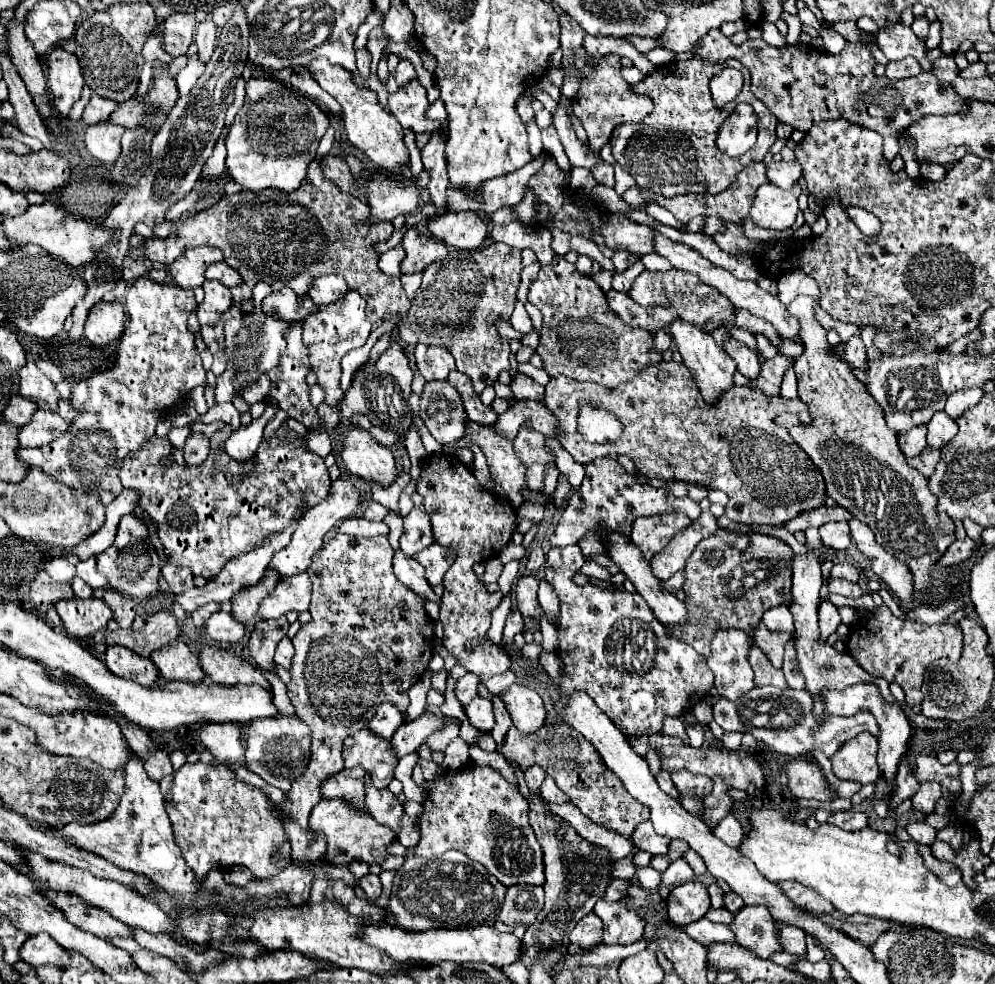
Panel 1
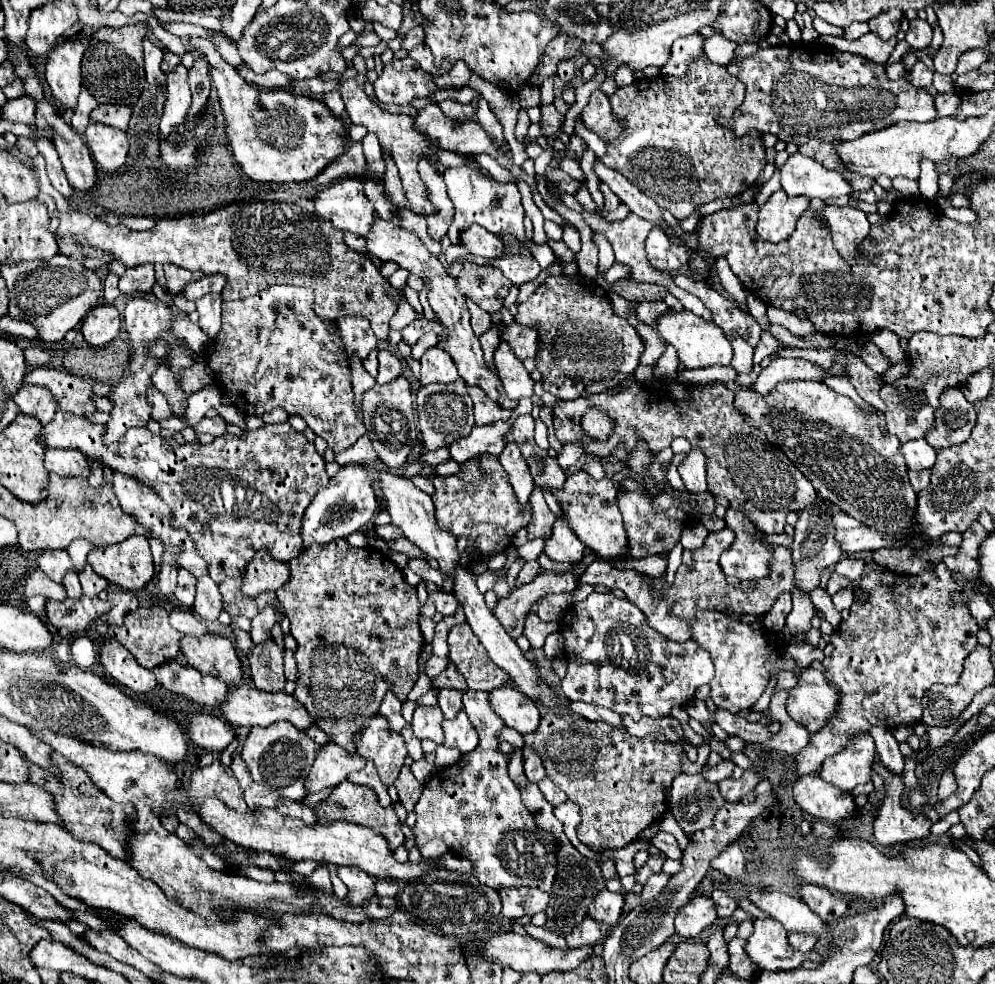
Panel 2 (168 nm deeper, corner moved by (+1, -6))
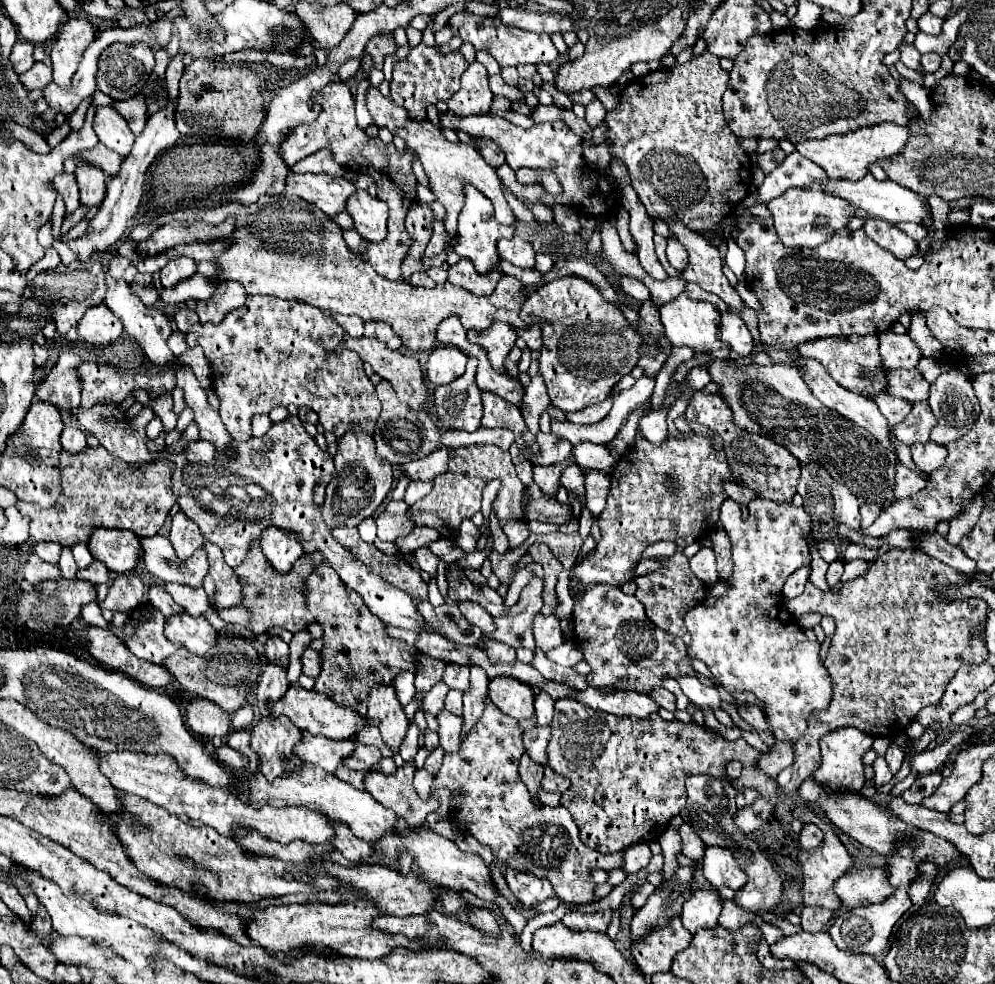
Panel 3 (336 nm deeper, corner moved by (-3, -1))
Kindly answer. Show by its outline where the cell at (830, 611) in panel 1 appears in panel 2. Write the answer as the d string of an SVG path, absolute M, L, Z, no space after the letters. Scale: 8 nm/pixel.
M841 590L841 592L837 592L835 596L833 596L833 604L835 604L835 608L841 612L841 610L845 610L845 608L851 608L851 604L853 604L853 592L849 590Z

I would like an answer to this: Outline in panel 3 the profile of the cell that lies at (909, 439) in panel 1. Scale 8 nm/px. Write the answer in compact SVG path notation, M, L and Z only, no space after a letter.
M933 441L929 443L917 443L911 447L913 461L923 473L933 473L939 469L947 457L947 449L943 445L937 445Z

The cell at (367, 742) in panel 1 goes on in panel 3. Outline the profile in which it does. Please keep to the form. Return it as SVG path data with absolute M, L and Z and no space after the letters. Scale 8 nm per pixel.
M375 685L369 693L369 717L381 719L379 731L383 741L393 749L399 751L399 743L403 743L407 733L407 717L403 705L397 701L393 693L393 685Z

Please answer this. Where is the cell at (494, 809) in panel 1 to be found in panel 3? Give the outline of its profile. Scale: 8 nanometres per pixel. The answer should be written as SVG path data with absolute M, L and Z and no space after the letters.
M487 701L483 717L461 743L461 749L457 753L445 753L433 787L449 787L451 793L457 789L465 791L461 807L455 811L453 819L463 833L469 833L491 847L497 861L507 863L517 871L549 879L557 897L565 903L589 903L595 889L589 871L595 867L605 871L621 867L624 851L601 855L585 847L571 813L563 805L537 805L533 797L529 797L517 771L523 753L523 731L519 723L513 721L513 717L505 717L505 713Z

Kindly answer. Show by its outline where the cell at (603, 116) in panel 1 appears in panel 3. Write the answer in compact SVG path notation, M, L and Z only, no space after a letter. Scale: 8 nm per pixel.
M595 99L593 103L587 105L587 117L585 117L585 121L587 121L587 125L591 129L595 129L597 125L601 125L605 121L605 107L601 105L599 99Z

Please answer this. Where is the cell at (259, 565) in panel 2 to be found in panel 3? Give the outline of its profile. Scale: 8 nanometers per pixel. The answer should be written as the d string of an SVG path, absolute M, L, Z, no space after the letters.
M269 527L261 533L261 549L273 569L279 573L287 573L293 563L305 553L303 545L293 533L285 533L277 527Z

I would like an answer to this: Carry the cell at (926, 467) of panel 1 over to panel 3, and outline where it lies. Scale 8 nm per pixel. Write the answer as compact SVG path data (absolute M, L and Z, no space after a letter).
M899 463L895 471L897 471L897 473L895 473L895 487L893 487L893 493L895 493L897 499L913 497L915 493L919 493L919 491L927 485L925 479L921 479L915 471L907 469L903 463Z

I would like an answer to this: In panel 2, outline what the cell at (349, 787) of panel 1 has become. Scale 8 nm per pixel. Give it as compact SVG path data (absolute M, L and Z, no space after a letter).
M323 746L315 758L315 764L307 778L307 790L309 792L321 792L325 788L335 788L351 772L357 772L365 768L365 760L357 754L347 754L339 746Z

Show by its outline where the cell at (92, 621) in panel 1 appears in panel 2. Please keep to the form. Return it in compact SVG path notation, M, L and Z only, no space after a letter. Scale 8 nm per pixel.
M65 598L63 602L47 600L47 618L55 628L65 628L69 632L87 630L93 620L101 618L109 610L109 602L101 598Z

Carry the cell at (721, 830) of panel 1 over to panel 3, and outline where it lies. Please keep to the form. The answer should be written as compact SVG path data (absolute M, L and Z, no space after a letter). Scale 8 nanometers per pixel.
M707 847L703 857L703 875L715 887L731 887L741 889L747 881L745 871L739 869L729 849L723 847Z

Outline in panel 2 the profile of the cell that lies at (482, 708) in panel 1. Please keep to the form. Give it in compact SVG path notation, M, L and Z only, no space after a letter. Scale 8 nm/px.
M461 710L457 714L457 718L445 720L443 722L443 732L445 732L445 742L443 744L451 746L451 748L459 748L463 754L473 750L479 742L477 730L473 730L473 724L469 722L469 716L465 714L465 710Z

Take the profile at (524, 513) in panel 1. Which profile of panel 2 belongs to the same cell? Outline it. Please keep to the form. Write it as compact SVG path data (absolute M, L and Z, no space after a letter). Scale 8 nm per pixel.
M517 442L507 444L507 448L499 456L499 462L505 468L505 472L509 474L509 482L513 487L517 501L519 504L525 505L535 483L531 474L529 474L529 466L527 466Z

